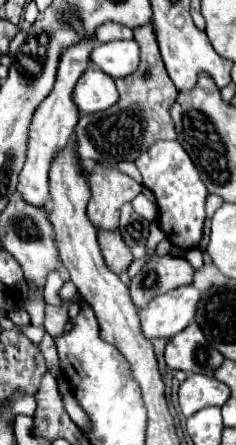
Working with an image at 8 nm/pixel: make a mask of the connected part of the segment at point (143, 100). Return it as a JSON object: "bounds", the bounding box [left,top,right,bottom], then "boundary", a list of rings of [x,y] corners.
{"bounds":[74,26,176,164],"boundary":[[[152,26],[136,28],[134,40],[140,46],[140,64],[130,76],[116,80],[120,100],[104,112],[82,116],[76,124],[74,132],[82,160],[118,164],[122,160],[136,160],[140,152],[148,150],[156,140],[176,140],[176,130],[168,112],[172,100],[176,100],[176,88],[164,72],[164,62],[160,60],[160,48],[156,44]]]}

